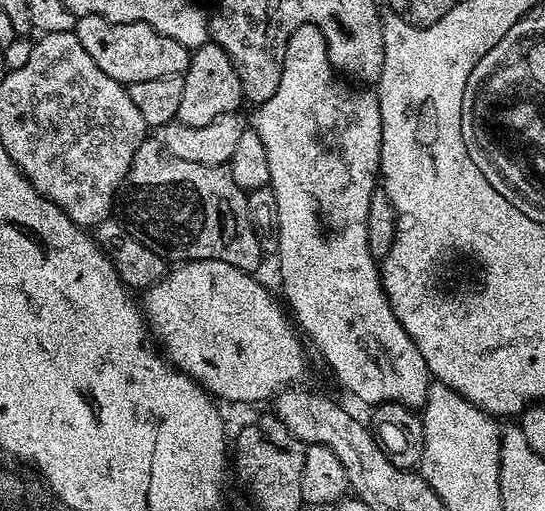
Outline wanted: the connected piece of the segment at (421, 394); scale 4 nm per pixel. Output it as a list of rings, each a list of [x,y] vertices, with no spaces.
[[[305,24],[297,28],[288,38],[288,46],[284,50],[284,66],[280,74],[280,86],[276,86],[276,94],[272,94],[272,98],[268,98],[268,102],[257,105],[253,111],[252,130],[260,138],[262,145],[266,147],[268,170],[270,171],[269,187],[273,188],[276,194],[278,213],[280,214],[280,230],[278,231],[280,246],[276,256],[277,259],[279,258],[278,268],[282,271],[282,292],[286,295],[287,301],[285,300],[285,303],[288,308],[288,303],[290,303],[291,309],[289,308],[289,311],[292,313],[297,327],[299,329],[302,327],[310,335],[311,342],[322,351],[322,356],[326,359],[327,366],[334,371],[335,378],[356,399],[363,400],[364,403],[370,404],[369,406],[403,404],[406,408],[421,409],[428,398],[432,377],[424,362],[424,354],[420,354],[416,342],[412,342],[412,338],[404,330],[404,326],[400,326],[400,322],[392,310],[386,291],[382,288],[379,261],[370,252],[370,243],[368,242],[368,210],[372,194],[376,191],[376,173],[379,171],[382,158],[382,119],[380,118],[377,95],[365,87],[347,82],[339,73],[335,72],[334,67],[330,65],[321,30],[311,24]]]

